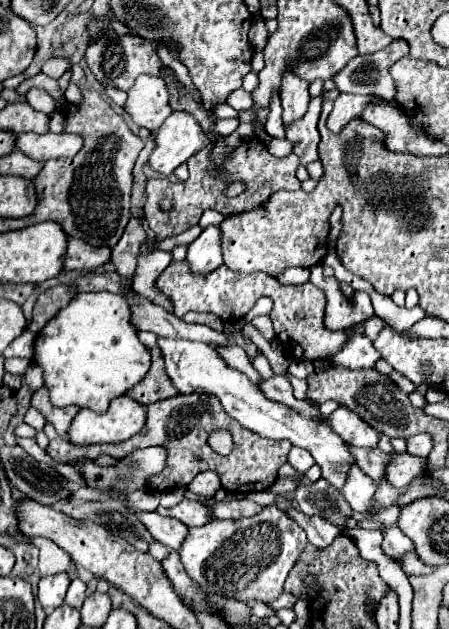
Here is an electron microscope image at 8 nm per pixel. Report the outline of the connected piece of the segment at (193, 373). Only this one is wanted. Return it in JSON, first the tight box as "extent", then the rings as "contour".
{"extent":[156,339,354,491],"contour":[[[156,339],[164,363],[166,363],[166,373],[172,379],[174,387],[180,393],[204,393],[204,395],[216,395],[224,407],[224,411],[240,421],[246,429],[268,437],[268,439],[288,439],[292,445],[306,449],[316,465],[322,471],[322,479],[326,479],[332,487],[342,491],[346,475],[350,467],[354,465],[354,455],[350,453],[348,445],[320,419],[304,417],[292,407],[286,407],[282,403],[274,403],[264,397],[260,387],[256,387],[246,375],[240,375],[240,371],[230,369],[218,355],[216,351],[200,341],[188,341],[188,339]]]}

